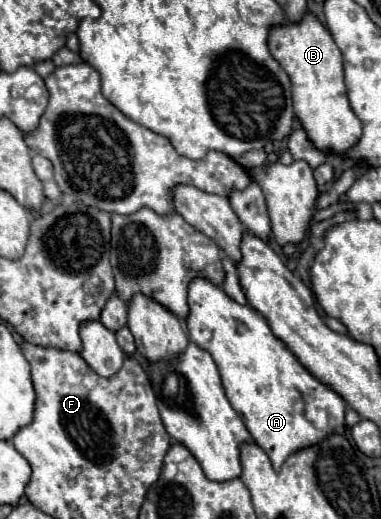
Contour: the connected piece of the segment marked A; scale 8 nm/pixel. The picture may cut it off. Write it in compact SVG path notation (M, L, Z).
M195 277L189 283L189 315L185 323L191 341L211 353L229 403L243 417L253 441L269 455L275 471L291 453L317 443L331 431L345 431L345 401L317 381L271 335L267 321L255 309L239 305L209 279Z

